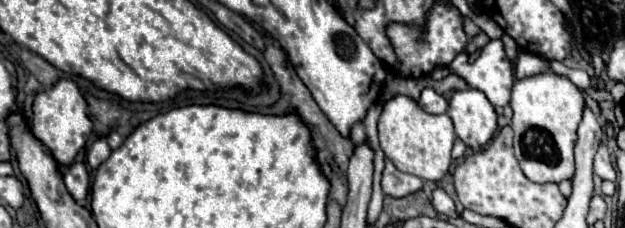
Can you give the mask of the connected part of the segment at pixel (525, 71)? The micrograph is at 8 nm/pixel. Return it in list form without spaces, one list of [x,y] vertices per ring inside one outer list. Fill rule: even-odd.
[[[520,53],[518,63],[516,63],[516,79],[524,79],[530,75],[536,75],[540,71],[546,71],[548,65],[546,61],[542,61],[538,55],[532,53]]]

